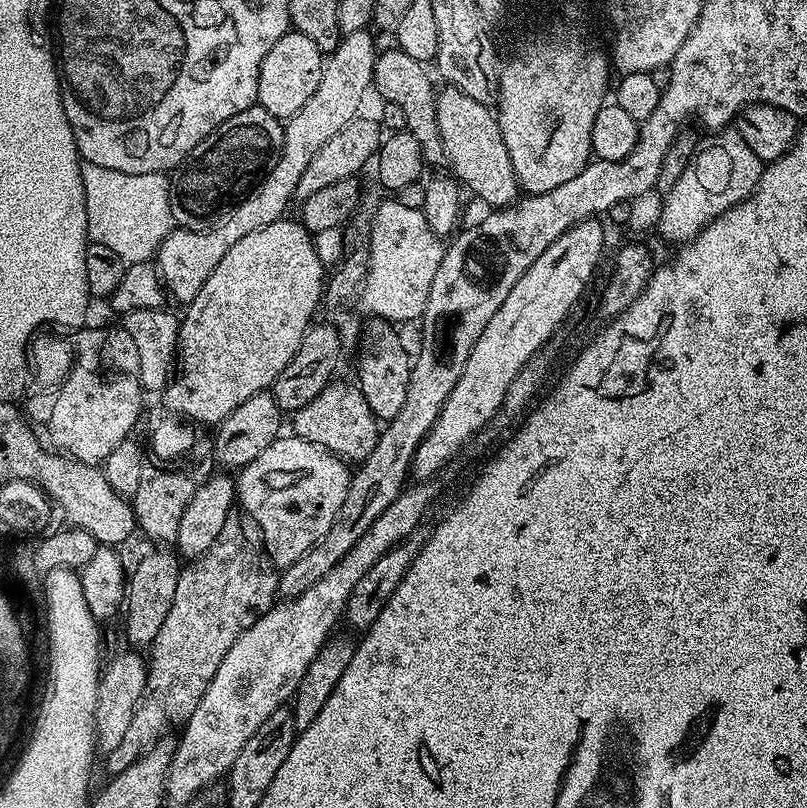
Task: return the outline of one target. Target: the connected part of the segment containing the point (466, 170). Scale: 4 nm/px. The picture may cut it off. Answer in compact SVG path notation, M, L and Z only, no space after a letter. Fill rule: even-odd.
M444 86L436 94L436 117L438 130L442 134L444 155L447 163L452 163L451 171L455 179L467 191L469 188L478 199L492 204L488 206L493 209L511 205L517 199L518 185L493 109L476 102L457 88Z

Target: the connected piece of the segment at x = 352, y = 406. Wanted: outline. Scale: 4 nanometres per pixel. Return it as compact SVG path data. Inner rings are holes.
M355 383L328 384L322 390L322 394L314 398L314 402L306 402L306 406L302 406L302 410L294 413L291 420L291 431L295 435L348 462L353 462L352 460L363 462L367 459L382 431L376 416L370 410L370 402L366 402L366 398Z

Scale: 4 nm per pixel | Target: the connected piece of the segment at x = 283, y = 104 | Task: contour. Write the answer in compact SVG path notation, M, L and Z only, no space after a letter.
M289 30L274 46L270 46L270 54L262 58L262 66L258 70L258 94L256 104L274 114L282 122L296 116L306 101L318 90L318 81L322 79L322 70L326 56L306 34Z

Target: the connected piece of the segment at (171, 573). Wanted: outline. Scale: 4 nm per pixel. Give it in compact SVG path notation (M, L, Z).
M156 550L160 552L148 552L136 564L136 569L131 569L126 580L126 603L122 608L124 616L124 636L133 649L144 650L152 645L154 638L158 638L158 630L162 630L162 622L166 622L166 613L170 611L170 605L174 602L174 589L178 586L178 578L182 567L182 560L175 551Z

